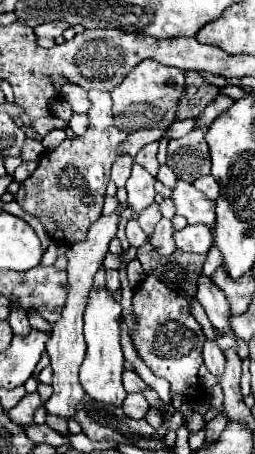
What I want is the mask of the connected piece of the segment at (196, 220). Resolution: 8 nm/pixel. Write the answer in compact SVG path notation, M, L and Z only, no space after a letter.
M178 178L176 188L172 190L172 202L176 206L176 214L184 216L188 224L208 224L214 226L214 200L200 194L190 182Z

